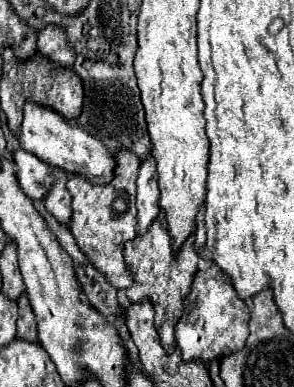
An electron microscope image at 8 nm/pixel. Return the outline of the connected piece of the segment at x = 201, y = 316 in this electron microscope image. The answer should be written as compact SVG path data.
M214 263L210 265L208 271L196 273L192 291L186 297L184 315L176 327L176 347L180 349L182 361L184 363L200 361L208 365L214 359L220 361L222 357L242 349L248 337L248 315L250 309L234 293L230 277L222 273Z

